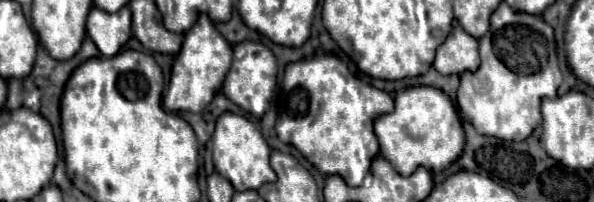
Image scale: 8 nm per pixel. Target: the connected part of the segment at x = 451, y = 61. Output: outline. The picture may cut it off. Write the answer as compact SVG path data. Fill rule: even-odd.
M454 27L436 51L434 69L440 75L460 75L464 71L476 71L478 67L478 41L472 35L464 33L462 27Z

